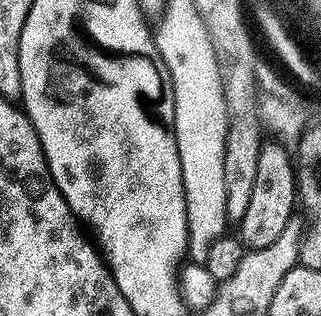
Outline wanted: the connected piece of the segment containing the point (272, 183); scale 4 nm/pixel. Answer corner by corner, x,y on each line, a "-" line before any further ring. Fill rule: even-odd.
280,140
262,144
259,151
259,164
255,170
255,184
251,190
251,199
247,203
247,211
243,211
243,219
239,222
239,238
246,250
271,247
279,235
283,235
283,227
295,216
299,205
297,191
297,169
290,150

